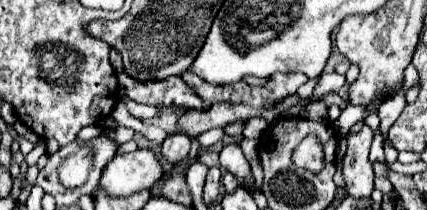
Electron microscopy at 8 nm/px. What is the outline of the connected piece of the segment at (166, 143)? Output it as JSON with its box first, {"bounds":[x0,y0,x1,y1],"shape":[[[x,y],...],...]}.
{"bounds":[161,132,191,164],"shape":[[[177,132],[177,134],[167,136],[167,140],[163,140],[161,154],[171,164],[179,164],[181,160],[185,160],[189,148],[191,148],[191,138],[185,136],[185,134],[181,134],[181,132]]]}

